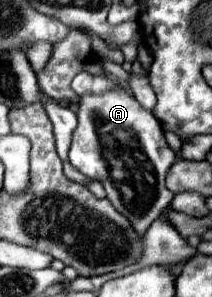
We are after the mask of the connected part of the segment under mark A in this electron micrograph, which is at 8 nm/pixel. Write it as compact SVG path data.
M114 87L104 93L82 95L76 115L78 115L78 127L72 133L70 163L86 177L100 181L104 185L104 189L108 193L108 201L114 205L114 209L120 211L124 217L128 217L132 227L136 227L136 231L140 231L140 235L144 235L144 231L150 227L150 223L156 221L164 209L168 209L168 205L174 197L174 193L170 193L168 187L164 185L164 177L176 157L166 143L160 123L124 87Z

